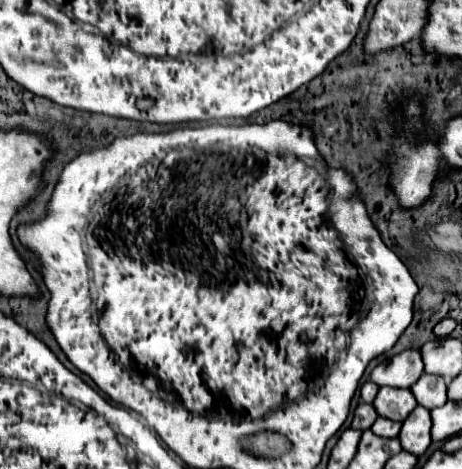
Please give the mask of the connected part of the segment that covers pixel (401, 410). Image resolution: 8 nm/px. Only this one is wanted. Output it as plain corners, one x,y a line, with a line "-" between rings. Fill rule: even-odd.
382,387
372,405
380,417
390,421
404,421
418,403
410,395
410,389

